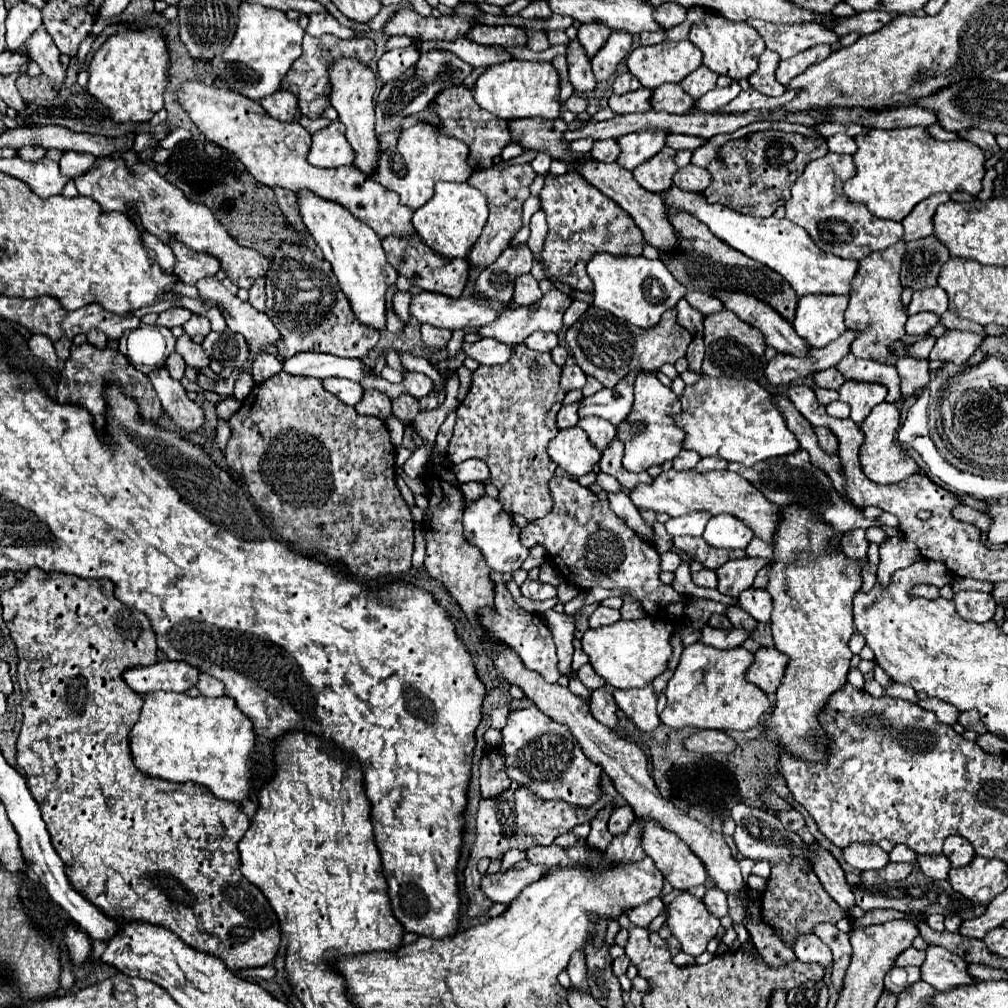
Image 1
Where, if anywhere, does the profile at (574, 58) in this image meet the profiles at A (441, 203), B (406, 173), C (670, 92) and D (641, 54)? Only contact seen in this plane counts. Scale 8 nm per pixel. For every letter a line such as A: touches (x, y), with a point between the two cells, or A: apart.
A: apart
B: apart
C: apart
D: apart

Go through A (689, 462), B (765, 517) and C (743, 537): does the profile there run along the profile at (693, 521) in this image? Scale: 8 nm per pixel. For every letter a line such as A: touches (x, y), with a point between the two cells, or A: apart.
A: apart
B: touches (694, 510)
C: touches (706, 525)

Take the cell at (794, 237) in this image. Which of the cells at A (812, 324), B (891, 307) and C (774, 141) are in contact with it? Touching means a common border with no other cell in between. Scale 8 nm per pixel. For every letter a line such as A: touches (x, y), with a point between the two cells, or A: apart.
A: touches (824, 294)
B: touches (852, 278)
C: touches (734, 210)

